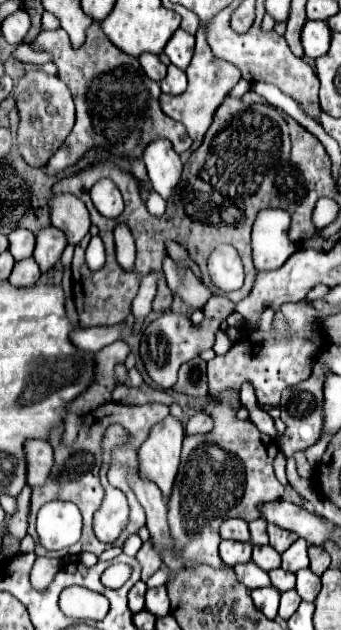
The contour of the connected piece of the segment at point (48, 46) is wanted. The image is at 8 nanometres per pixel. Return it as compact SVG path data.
M98 22L86 30L86 42L80 48L70 46L70 38L62 28L54 32L42 30L36 38L36 48L52 54L52 60L58 66L58 78L70 88L76 104L76 124L62 148L48 160L48 174L56 174L72 166L92 146L104 146L126 158L140 158L144 146L158 136L168 138L178 154L192 146L192 138L186 128L162 114L158 104L158 82L144 74L138 58L116 48L106 38Z

